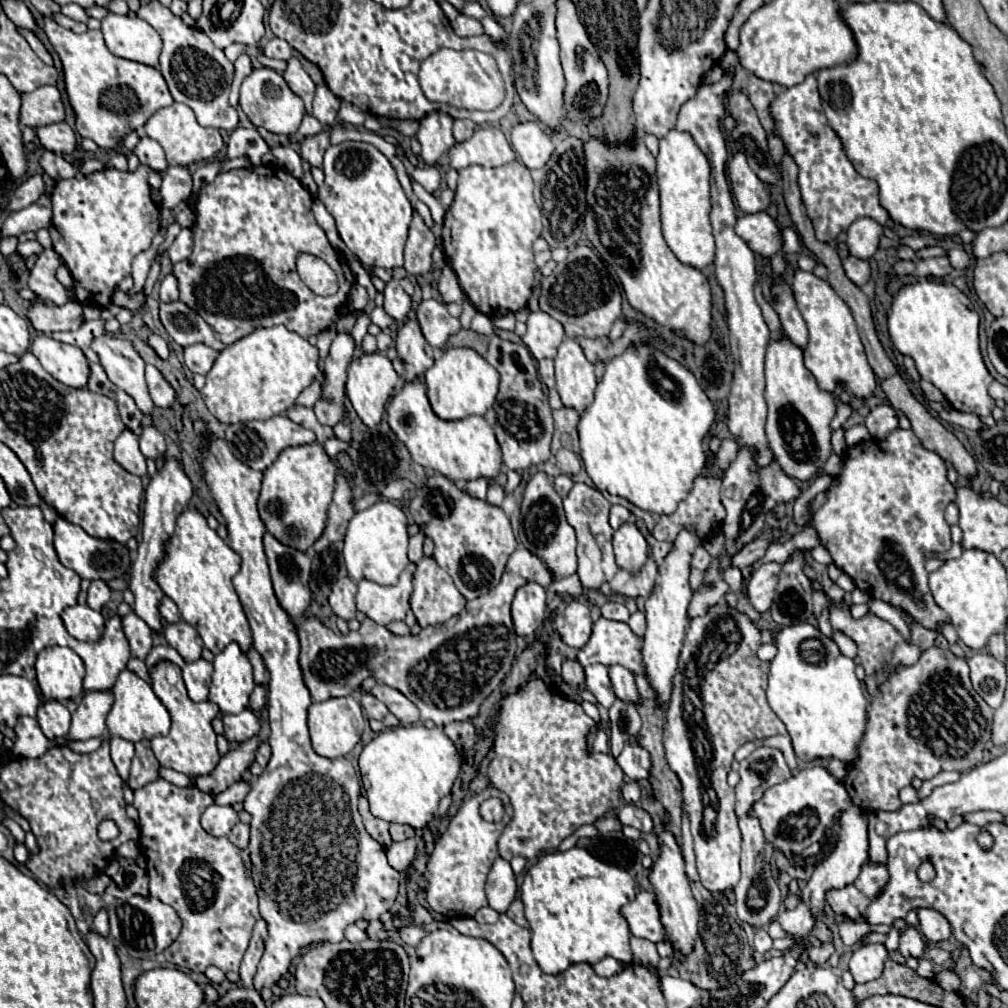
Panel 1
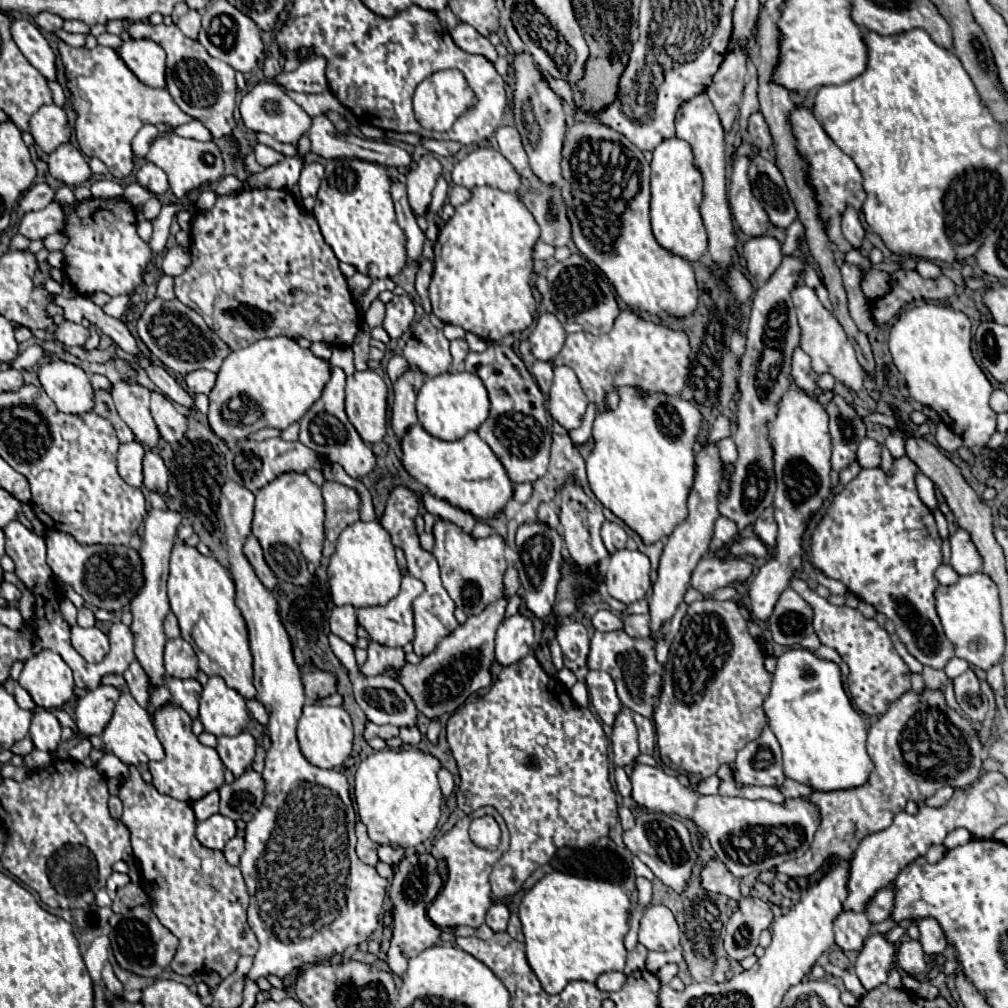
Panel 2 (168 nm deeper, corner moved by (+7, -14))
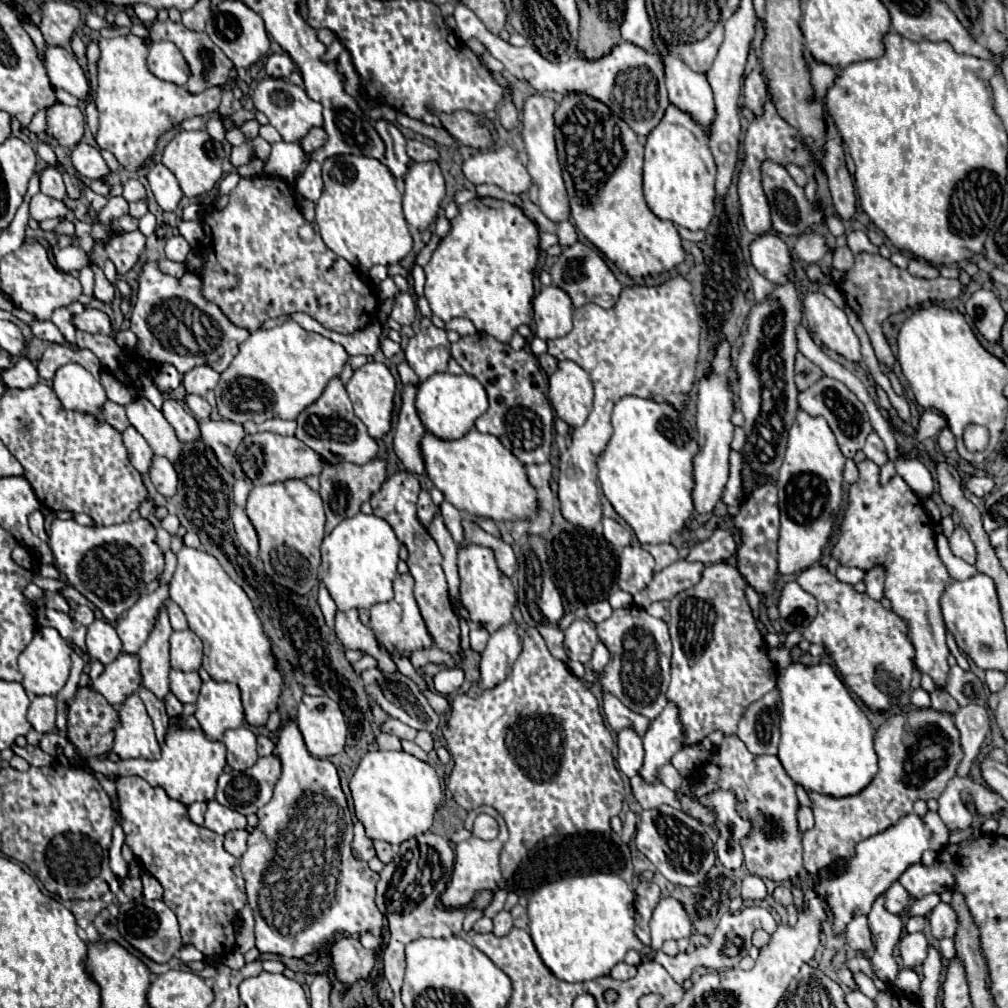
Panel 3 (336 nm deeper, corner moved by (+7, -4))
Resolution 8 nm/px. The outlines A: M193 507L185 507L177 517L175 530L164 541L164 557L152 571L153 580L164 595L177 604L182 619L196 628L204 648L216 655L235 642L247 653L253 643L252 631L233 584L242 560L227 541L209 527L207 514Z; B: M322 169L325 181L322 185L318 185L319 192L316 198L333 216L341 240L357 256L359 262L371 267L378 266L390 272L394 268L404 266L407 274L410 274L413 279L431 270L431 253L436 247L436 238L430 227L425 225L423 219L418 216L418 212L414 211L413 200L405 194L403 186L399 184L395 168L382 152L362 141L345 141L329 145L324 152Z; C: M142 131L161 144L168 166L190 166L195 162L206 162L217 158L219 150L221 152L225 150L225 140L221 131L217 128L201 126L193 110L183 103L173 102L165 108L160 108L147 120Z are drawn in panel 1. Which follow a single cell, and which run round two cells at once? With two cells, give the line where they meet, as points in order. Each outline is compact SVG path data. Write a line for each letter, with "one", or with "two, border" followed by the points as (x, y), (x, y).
A: one
B: two, border (414, 211), (403, 247), (404, 265)
C: one

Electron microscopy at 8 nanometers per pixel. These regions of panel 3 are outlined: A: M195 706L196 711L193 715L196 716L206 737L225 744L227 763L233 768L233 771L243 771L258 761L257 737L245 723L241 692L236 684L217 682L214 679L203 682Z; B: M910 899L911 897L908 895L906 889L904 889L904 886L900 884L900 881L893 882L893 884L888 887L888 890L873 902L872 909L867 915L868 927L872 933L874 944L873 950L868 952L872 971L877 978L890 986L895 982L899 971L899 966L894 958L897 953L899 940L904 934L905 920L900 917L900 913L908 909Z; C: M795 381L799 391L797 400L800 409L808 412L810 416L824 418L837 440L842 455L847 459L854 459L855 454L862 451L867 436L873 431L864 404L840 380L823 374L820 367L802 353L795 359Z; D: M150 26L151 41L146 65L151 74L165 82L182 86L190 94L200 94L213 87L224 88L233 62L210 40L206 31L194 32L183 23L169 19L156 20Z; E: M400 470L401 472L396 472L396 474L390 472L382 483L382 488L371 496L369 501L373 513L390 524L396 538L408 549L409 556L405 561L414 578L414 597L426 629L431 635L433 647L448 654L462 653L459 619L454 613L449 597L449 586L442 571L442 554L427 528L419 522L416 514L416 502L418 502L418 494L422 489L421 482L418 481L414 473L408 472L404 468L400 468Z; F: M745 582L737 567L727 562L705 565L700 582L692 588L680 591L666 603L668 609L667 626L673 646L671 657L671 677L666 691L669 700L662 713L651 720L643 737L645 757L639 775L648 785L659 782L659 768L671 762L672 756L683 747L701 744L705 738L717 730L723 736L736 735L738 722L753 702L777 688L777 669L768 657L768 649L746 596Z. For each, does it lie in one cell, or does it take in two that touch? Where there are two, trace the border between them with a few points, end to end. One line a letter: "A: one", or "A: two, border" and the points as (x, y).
A: two, border (245, 724), (228, 729), (222, 735), (221, 740)
B: two, border (884, 895), (883, 905), (892, 913), (899, 915)
C: two, border (822, 373), (814, 383), (799, 391)
D: two, border (151, 41), (163, 39), (171, 41), (176, 46), (183, 57), (188, 71), (183, 87)
E: one
F: two, border (669, 701), (678, 710), (678, 720), (683, 730), (683, 746)

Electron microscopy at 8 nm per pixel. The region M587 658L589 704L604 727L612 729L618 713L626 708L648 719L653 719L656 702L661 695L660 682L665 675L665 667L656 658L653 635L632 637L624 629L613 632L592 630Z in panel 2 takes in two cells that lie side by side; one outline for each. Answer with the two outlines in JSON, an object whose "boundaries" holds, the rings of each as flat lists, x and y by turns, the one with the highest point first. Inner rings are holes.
{"boundaries":[[[624,629,613,632,592,630,591,643,587,658,587,668,608,672,615,682,615,688,623,708,653,719,656,702,661,695,660,682,665,675,665,667,656,658,653,635,632,637]],[[589,669,585,677,588,687,589,704,604,727,612,729,623,704,617,696,615,682,608,672]]]}

